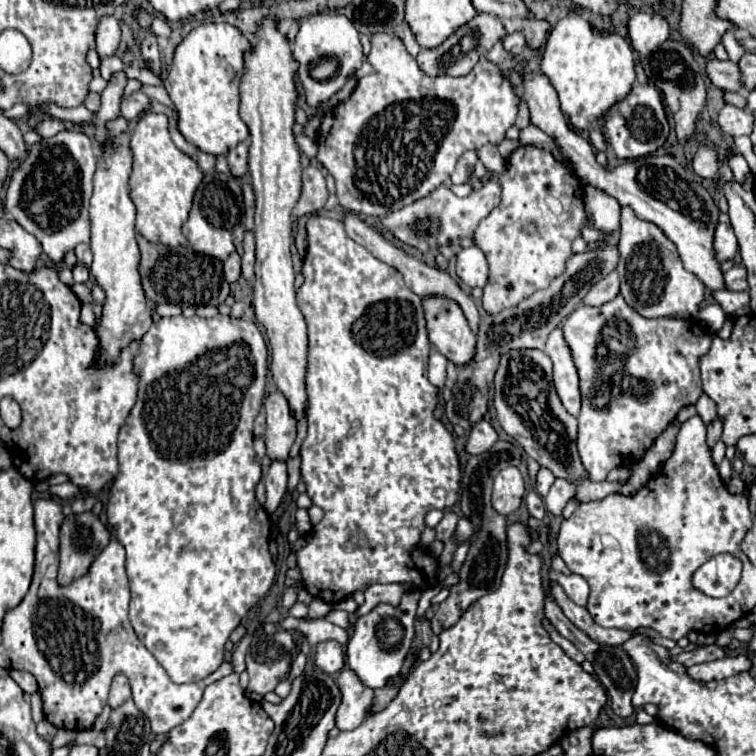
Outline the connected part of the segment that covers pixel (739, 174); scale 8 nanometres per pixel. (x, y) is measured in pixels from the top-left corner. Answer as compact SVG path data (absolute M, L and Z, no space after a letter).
M735 153L731 159L729 159L729 167L731 167L731 171L733 171L733 179L735 181L745 181L745 177L749 175L749 165L747 165L747 161L739 155L739 153Z

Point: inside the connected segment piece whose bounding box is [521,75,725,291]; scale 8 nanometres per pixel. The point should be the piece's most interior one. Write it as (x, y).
(659, 188)

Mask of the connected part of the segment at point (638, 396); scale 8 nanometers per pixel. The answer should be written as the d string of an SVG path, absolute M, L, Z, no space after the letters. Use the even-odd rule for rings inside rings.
M619 295L601 307L577 307L563 323L565 341L571 349L573 361L579 369L583 407L579 415L577 449L581 463L591 481L605 481L613 467L631 467L645 455L653 441L675 419L677 411L685 405L693 405L703 393L699 377L699 359L711 347L711 333L699 323L689 319L643 319L633 307ZM619 357L619 367L613 369L611 361Z

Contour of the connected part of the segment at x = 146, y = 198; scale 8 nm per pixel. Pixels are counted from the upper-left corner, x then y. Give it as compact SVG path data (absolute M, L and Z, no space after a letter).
M147 111L139 117L139 123L131 135L133 173L129 177L129 191L131 201L137 207L137 233L141 233L151 243L179 247L185 245L181 225L189 215L195 189L203 179L203 171L189 155L175 147L167 127L167 115L163 113Z

